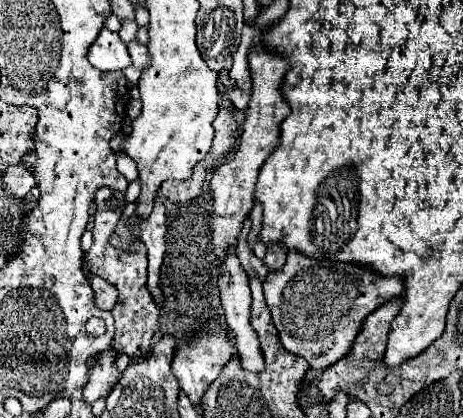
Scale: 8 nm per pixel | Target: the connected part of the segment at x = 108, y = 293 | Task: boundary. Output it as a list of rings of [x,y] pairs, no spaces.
[[[93,273],[89,275],[89,281],[95,293],[95,305],[103,311],[111,311],[115,307],[115,297],[117,297],[115,285],[107,285],[107,281],[103,281],[101,277],[95,277]]]

